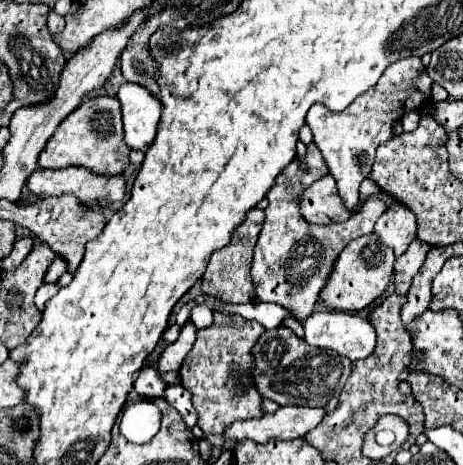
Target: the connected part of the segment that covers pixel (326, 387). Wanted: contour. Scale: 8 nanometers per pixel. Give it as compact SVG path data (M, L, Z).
M276 327L262 333L250 355L254 357L250 377L254 379L256 391L278 405L326 407L332 397L338 397L342 393L342 387L352 369L350 359L310 347L304 339L298 339L286 327Z

